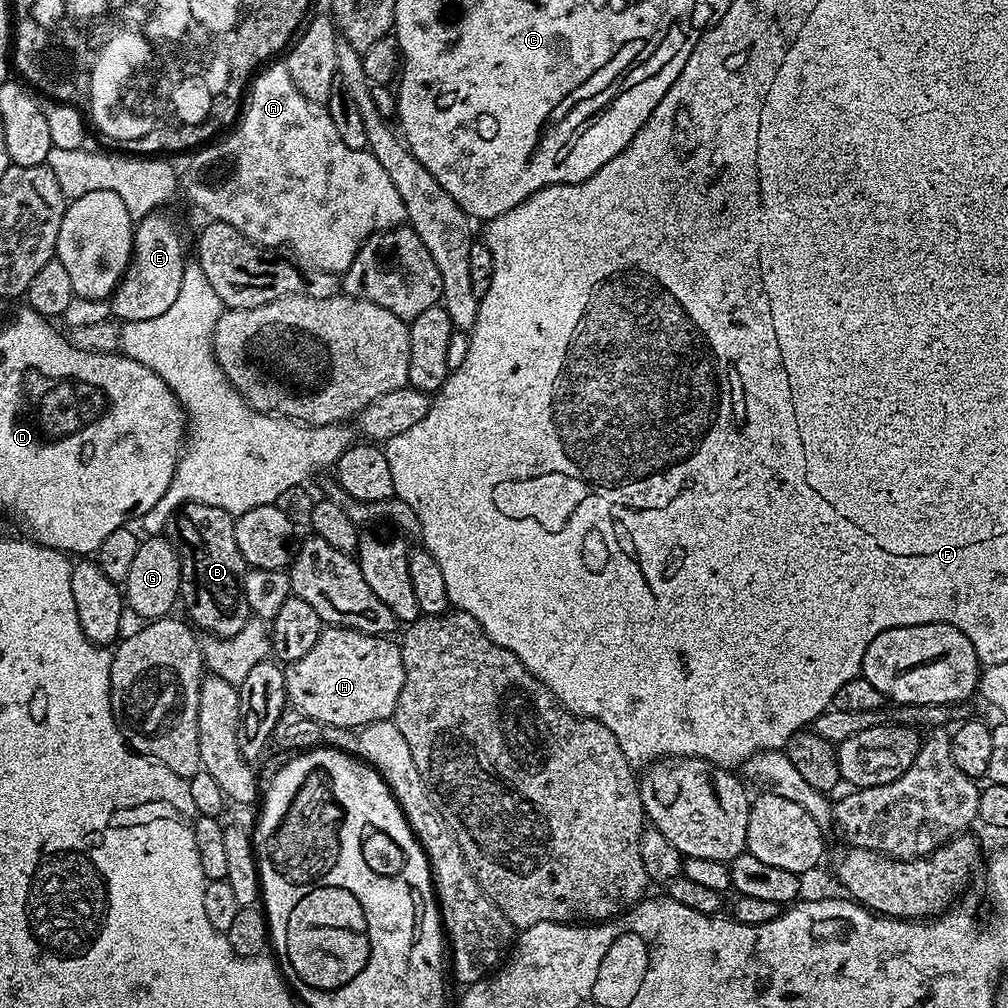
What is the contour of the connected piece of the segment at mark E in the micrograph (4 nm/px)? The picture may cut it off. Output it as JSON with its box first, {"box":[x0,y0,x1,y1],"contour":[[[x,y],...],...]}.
{"box":[110,210,190,322],"contour":[[[157,210],[144,216],[135,225],[132,237],[132,257],[124,277],[110,297],[111,315],[117,321],[142,322],[146,318],[158,318],[158,314],[166,314],[178,298],[178,290],[182,286],[184,266],[190,252],[184,249],[184,240],[176,229],[176,224],[163,211]]]}

